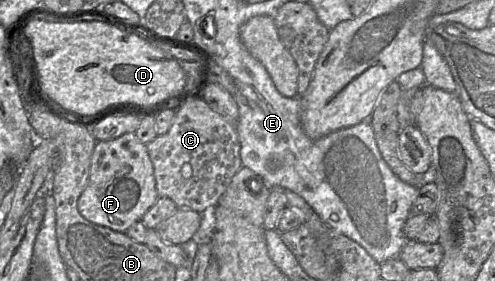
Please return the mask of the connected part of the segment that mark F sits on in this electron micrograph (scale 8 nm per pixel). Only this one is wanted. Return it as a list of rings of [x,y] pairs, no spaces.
[[[135,133],[96,142],[91,156],[88,184],[77,202],[78,211],[85,219],[125,233],[132,224],[141,221],[158,198],[154,168],[146,144],[141,143]]]

